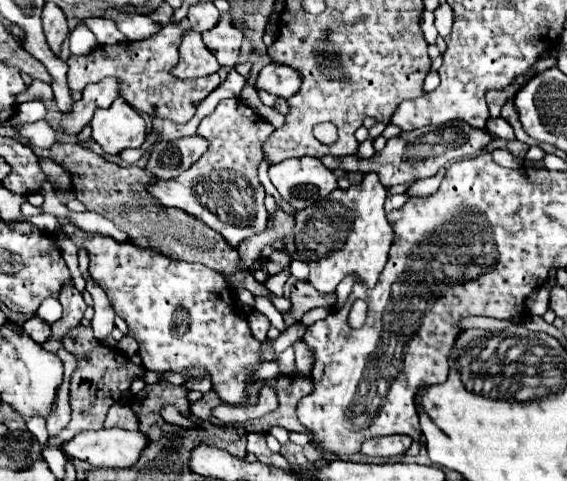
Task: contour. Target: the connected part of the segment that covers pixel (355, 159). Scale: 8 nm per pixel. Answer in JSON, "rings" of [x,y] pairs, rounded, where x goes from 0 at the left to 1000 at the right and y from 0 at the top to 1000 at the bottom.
{"rings":[[[801,252],[801,256],[787,256],[787,260],[758,260],[758,264],[730,268],[723,277],[705,277],[702,285],[684,289],[674,318],[656,322],[649,331],[638,331],[631,322],[617,322],[610,331],[575,322],[575,326],[564,326],[564,335],[578,351],[638,356],[638,360],[660,356],[660,360],[667,360],[670,376],[681,389],[691,389],[691,385],[705,385],[705,380],[730,380],[741,372],[755,372],[755,368],[769,364],[772,351],[780,351],[787,339],[797,339],[804,331],[829,331],[829,326],[843,322],[864,297],[864,289],[868,285],[861,281],[861,272],[832,268],[825,256]]]}

